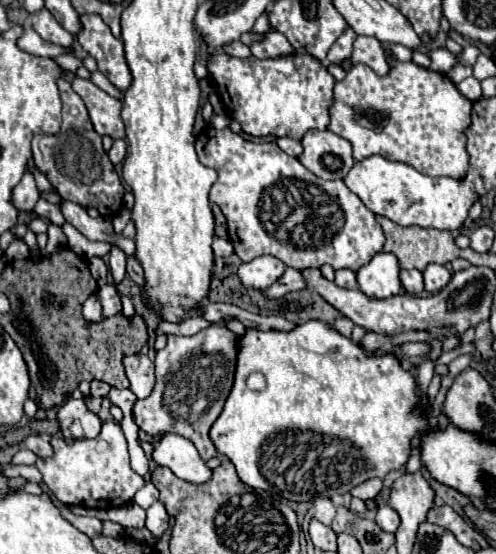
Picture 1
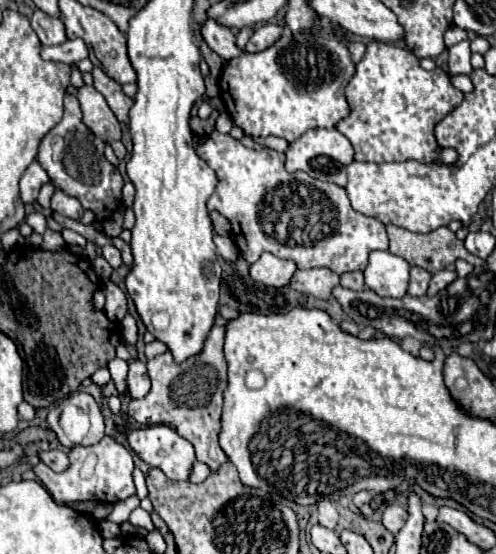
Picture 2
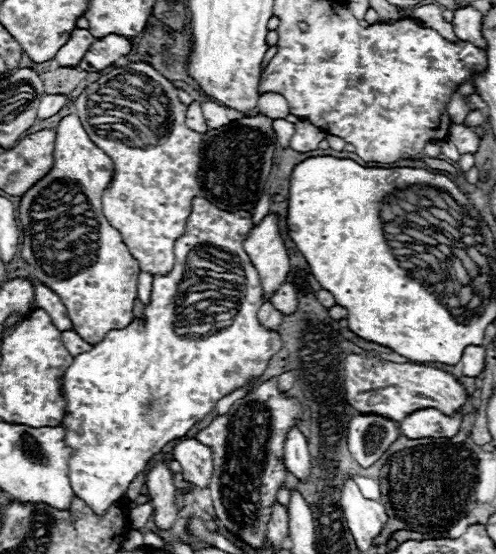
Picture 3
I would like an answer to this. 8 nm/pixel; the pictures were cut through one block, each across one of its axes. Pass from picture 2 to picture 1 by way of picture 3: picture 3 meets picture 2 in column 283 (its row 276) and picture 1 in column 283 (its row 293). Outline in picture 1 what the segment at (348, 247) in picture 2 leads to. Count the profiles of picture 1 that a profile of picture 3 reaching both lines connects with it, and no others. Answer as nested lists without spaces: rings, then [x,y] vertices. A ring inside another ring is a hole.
[[[230,128],[206,130],[196,138],[196,152],[204,166],[218,172],[218,180],[210,190],[210,202],[218,204],[228,222],[228,238],[242,262],[250,262],[262,254],[276,256],[286,266],[308,270],[330,264],[334,270],[348,268],[358,272],[374,254],[384,248],[384,232],[376,216],[352,194],[342,180],[320,180],[308,172],[296,158],[282,152],[276,142],[254,144],[234,134]]]

